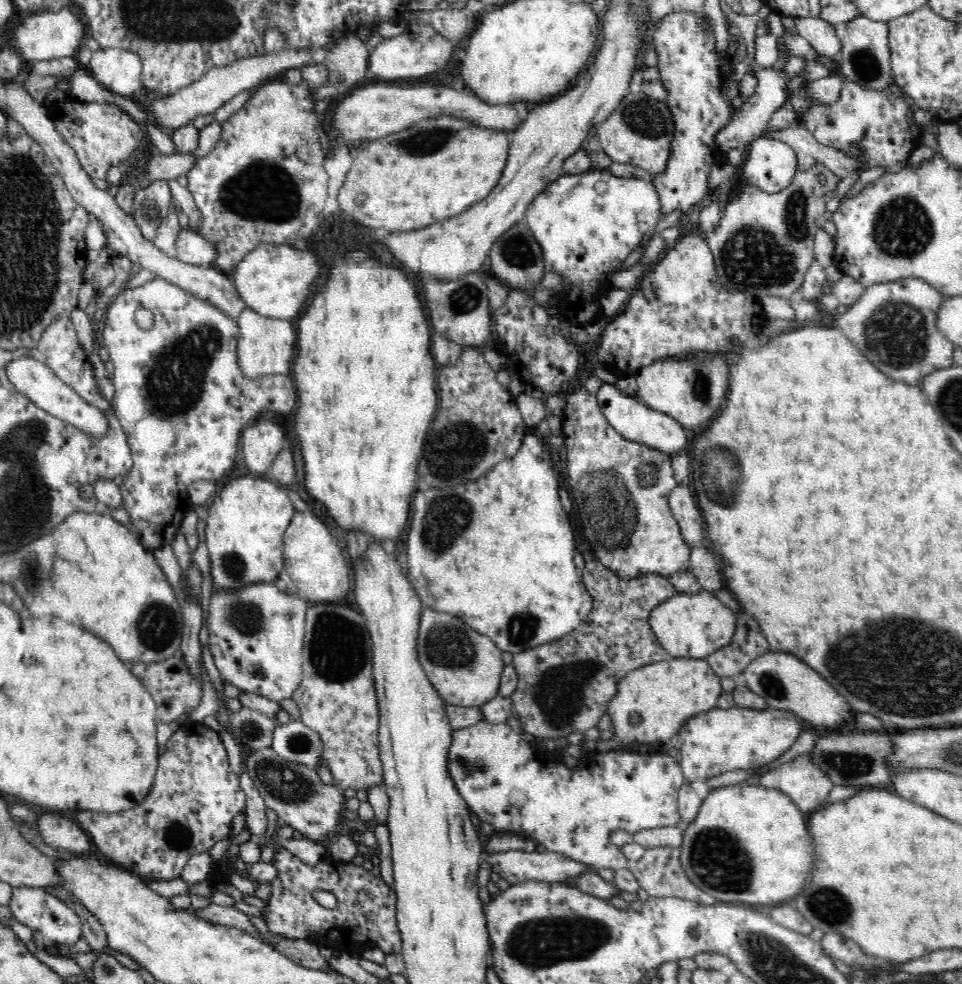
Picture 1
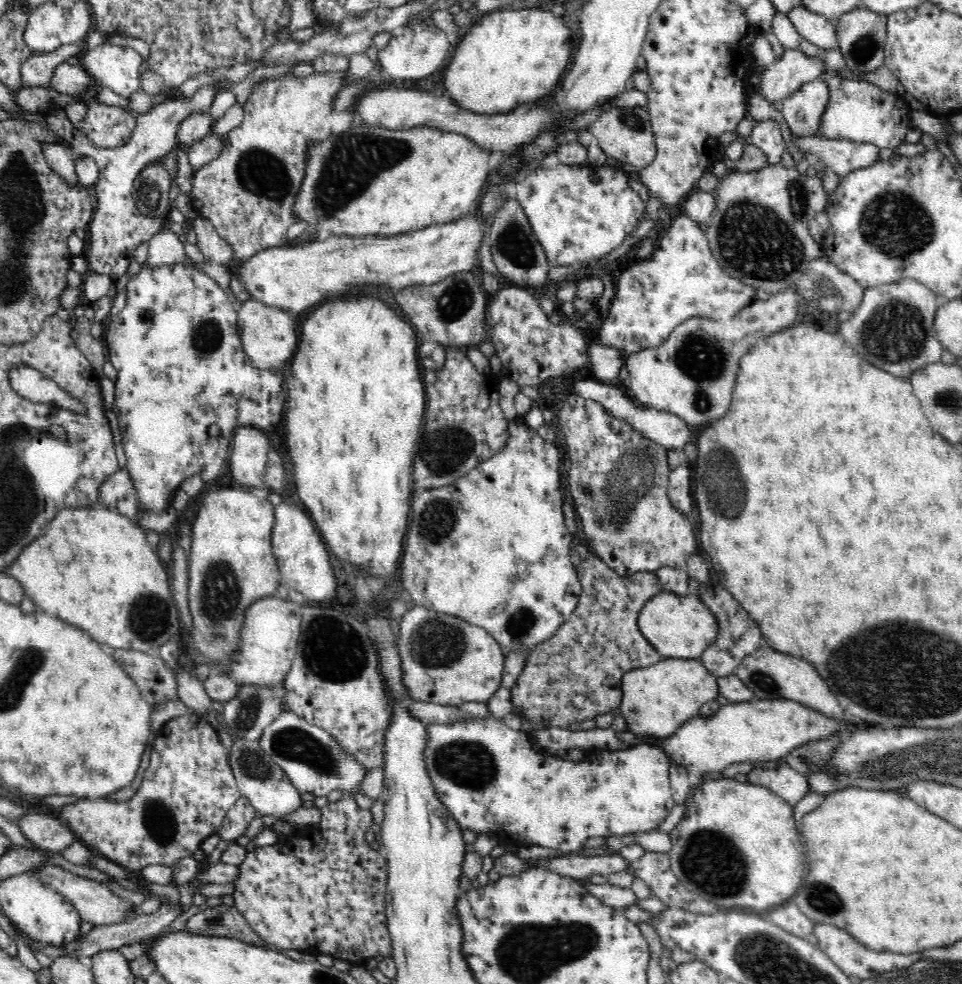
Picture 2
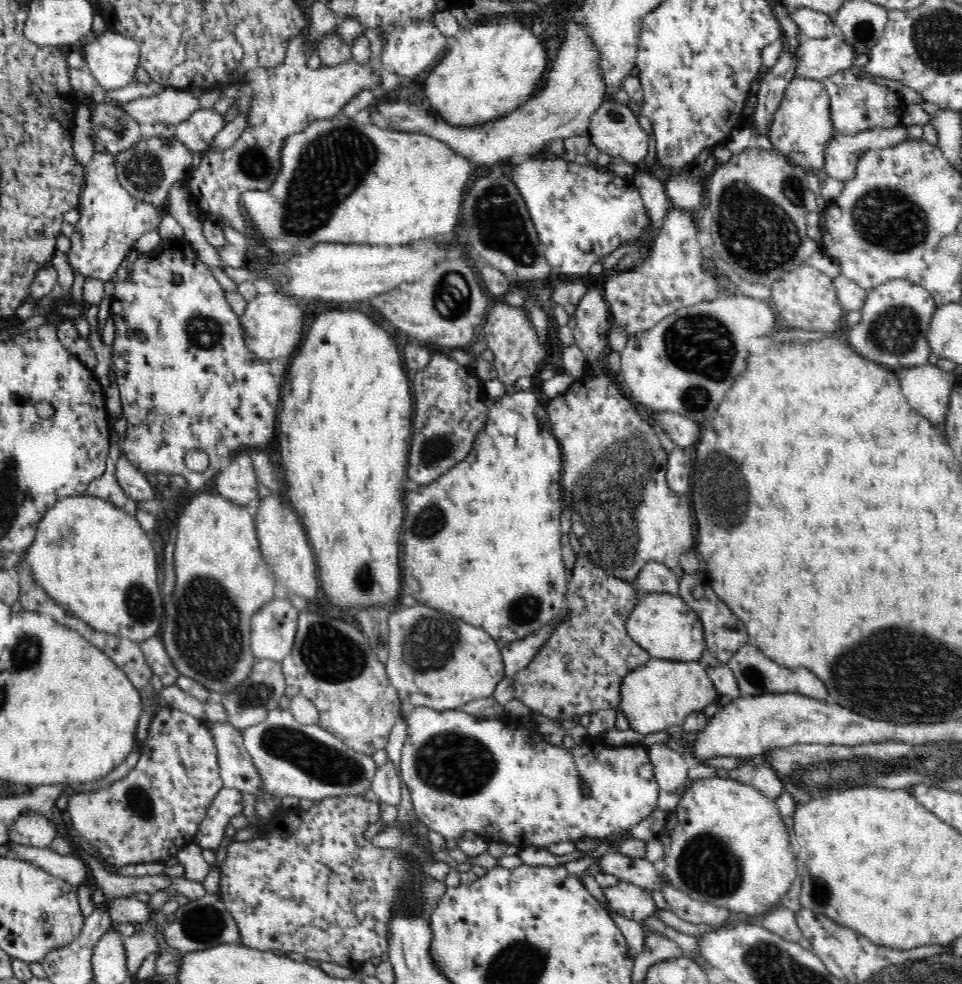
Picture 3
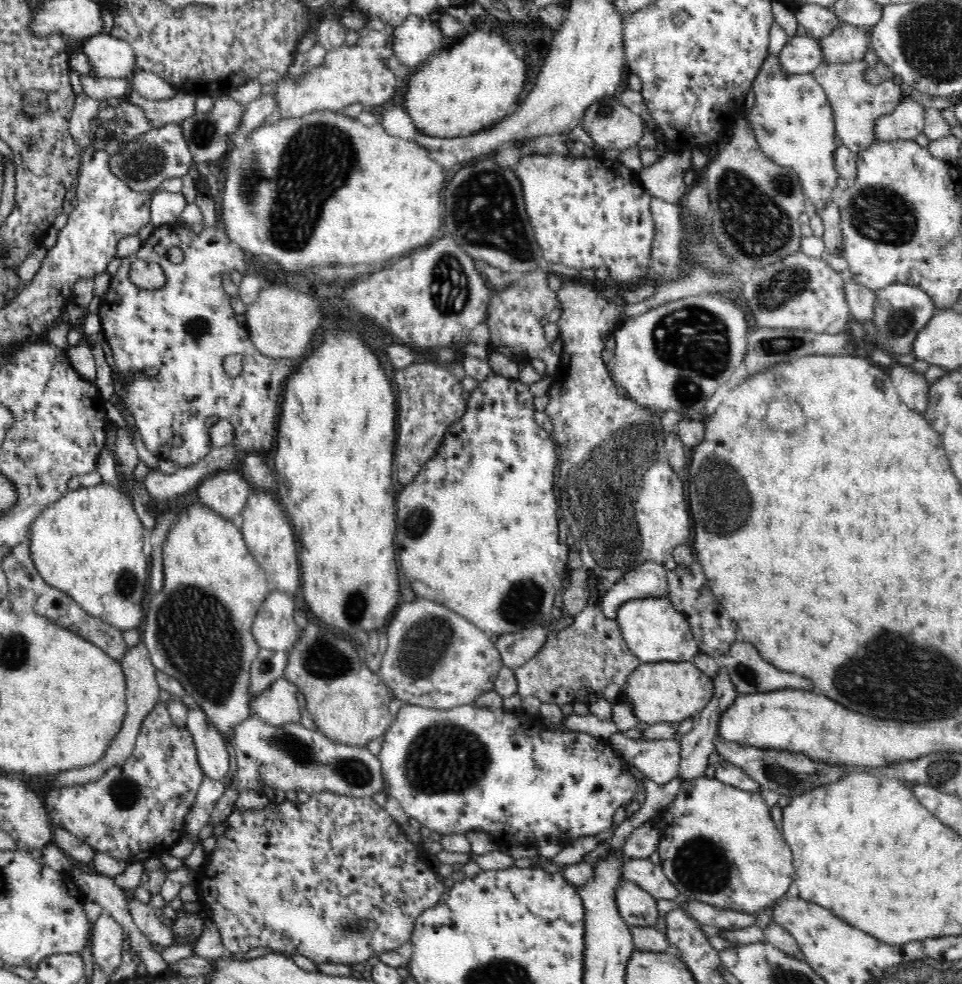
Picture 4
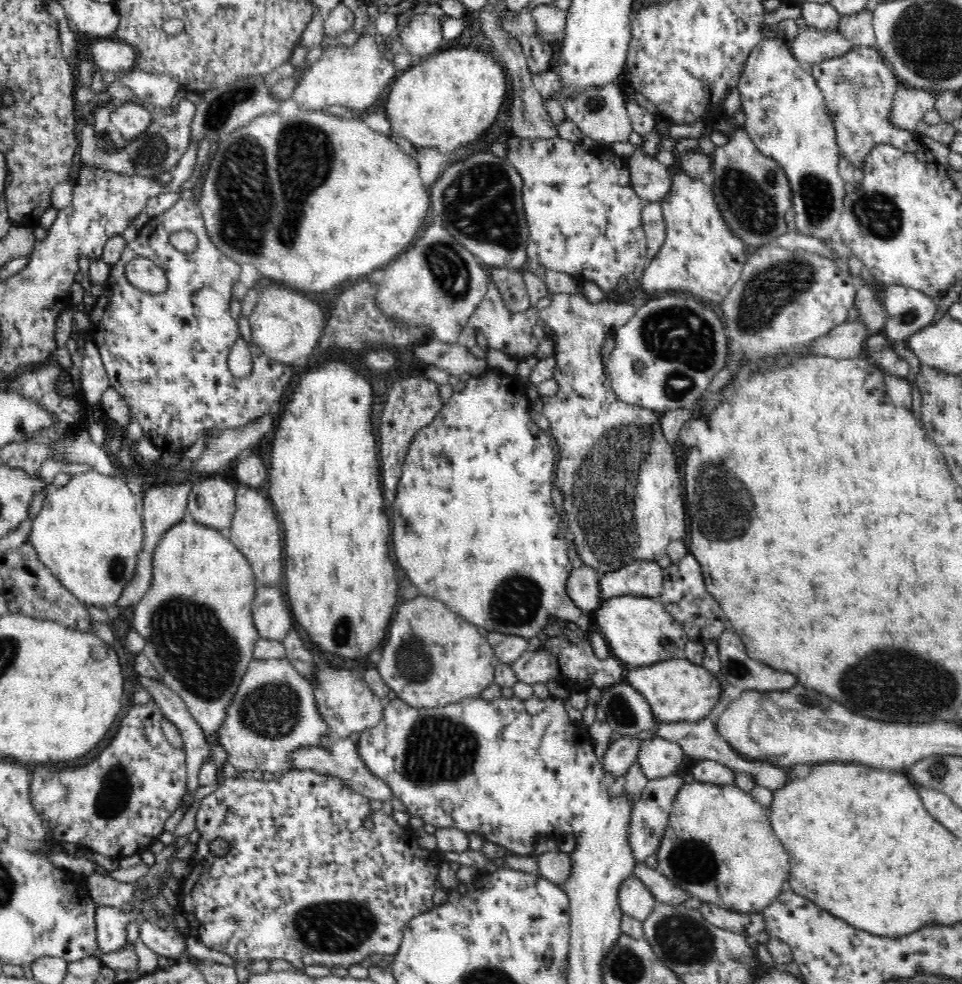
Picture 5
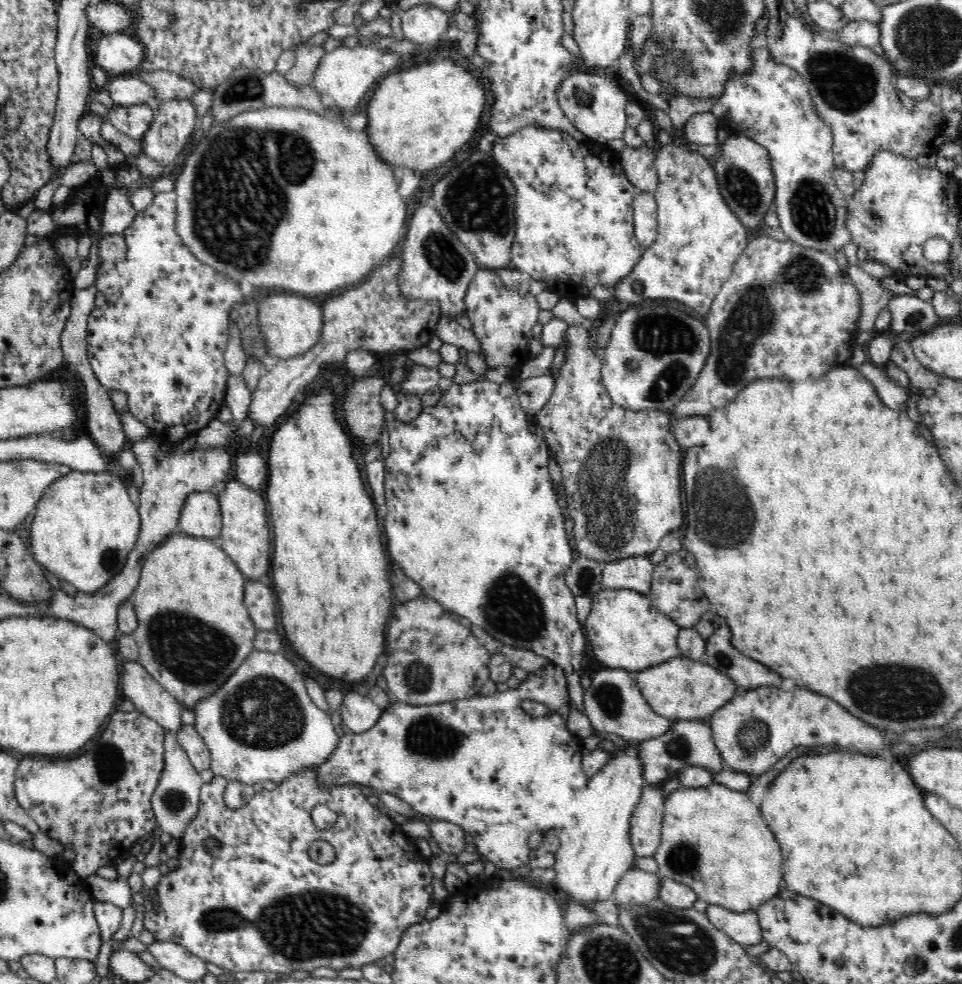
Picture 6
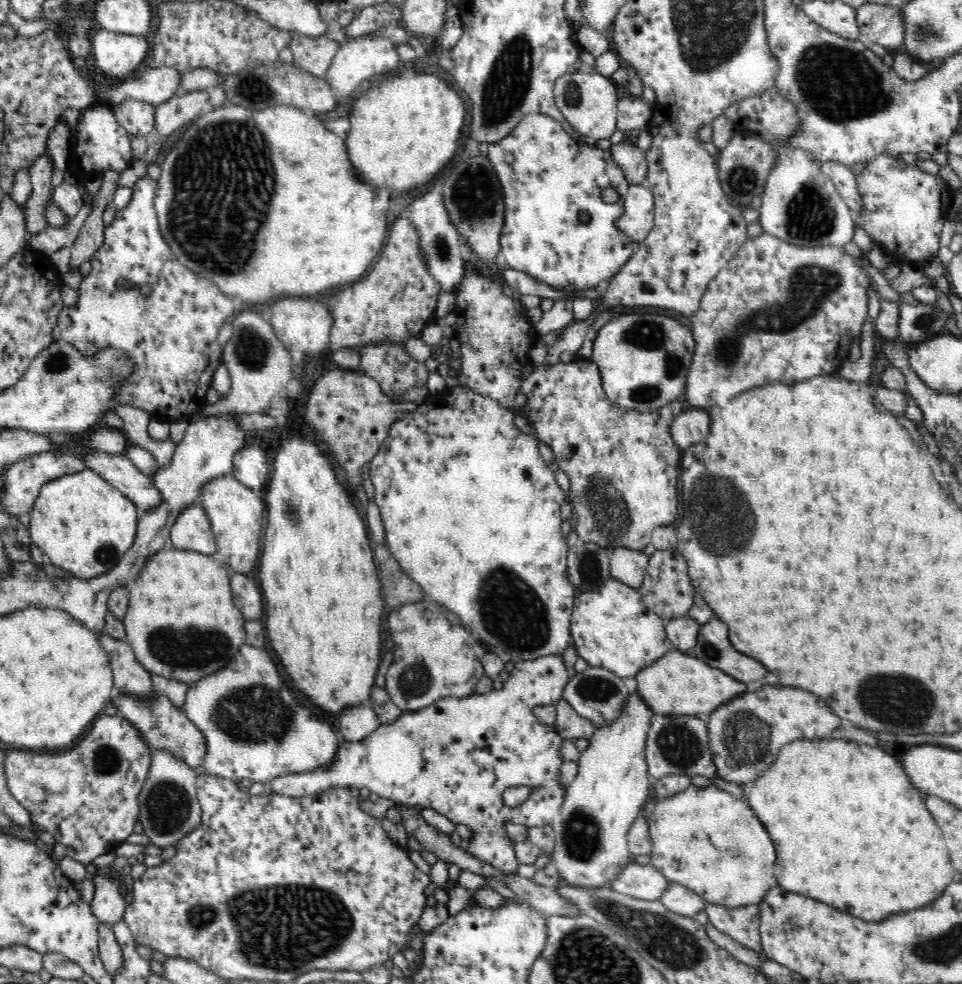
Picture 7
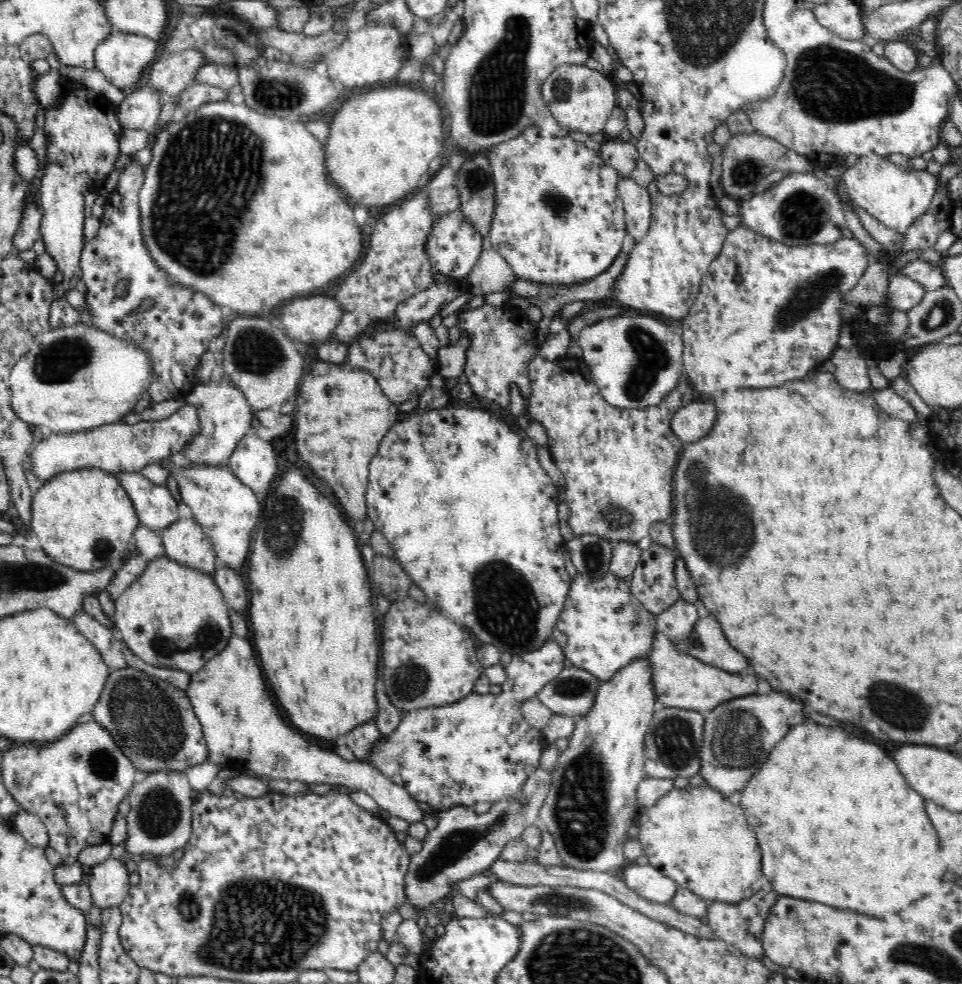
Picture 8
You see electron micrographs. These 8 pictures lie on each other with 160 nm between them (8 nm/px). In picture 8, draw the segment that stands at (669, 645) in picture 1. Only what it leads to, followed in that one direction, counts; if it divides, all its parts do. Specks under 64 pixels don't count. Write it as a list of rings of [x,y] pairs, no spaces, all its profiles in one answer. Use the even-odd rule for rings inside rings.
[[[610,571],[598,580],[578,573],[569,582],[562,607],[557,624],[549,634],[551,640],[560,645],[564,658],[570,660],[574,667],[588,671],[601,681],[608,681],[617,669],[628,664],[633,657],[640,657],[652,650],[656,615],[636,599],[627,580]]]

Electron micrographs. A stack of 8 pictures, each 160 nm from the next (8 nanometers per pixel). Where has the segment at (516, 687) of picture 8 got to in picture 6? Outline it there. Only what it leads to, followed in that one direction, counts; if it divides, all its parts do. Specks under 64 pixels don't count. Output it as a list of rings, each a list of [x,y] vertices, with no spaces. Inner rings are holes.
[[[550,663],[544,670],[531,673],[529,672],[529,677],[522,681],[519,684],[519,687],[517,689],[508,689],[505,691],[496,691],[493,695],[490,696],[483,696],[483,695],[475,695],[472,698],[469,699],[458,699],[458,700],[452,700],[448,701],[446,703],[442,704],[433,704],[433,705],[424,705],[423,707],[416,707],[412,706],[411,704],[401,703],[401,702],[393,702],[392,704],[382,711],[382,714],[380,715],[380,718],[378,719],[378,722],[370,728],[370,730],[367,730],[363,733],[354,733],[354,732],[346,732],[344,731],[344,734],[342,737],[340,737],[340,742],[338,743],[338,746],[334,749],[334,753],[326,760],[326,762],[320,764],[320,766],[316,767],[316,783],[318,785],[352,785],[352,786],[358,786],[362,789],[364,789],[366,792],[375,793],[376,791],[386,791],[388,793],[392,793],[392,795],[402,799],[405,803],[408,803],[409,806],[411,806],[416,812],[419,812],[419,814],[422,814],[424,818],[426,818],[428,821],[434,820],[444,820],[449,823],[457,824],[458,826],[462,827],[464,829],[464,832],[468,832],[468,834],[471,834],[473,836],[473,844],[475,844],[475,847],[477,848],[477,852],[480,854],[480,856],[483,856],[485,858],[485,862],[490,861],[495,864],[495,866],[499,868],[505,868],[506,870],[514,871],[514,869],[518,868],[519,866],[524,866],[530,858],[530,847],[528,847],[528,837],[530,834],[532,835],[532,832],[538,832],[540,831],[542,834],[542,840],[541,846],[544,847],[546,852],[550,852],[554,854],[554,865],[556,866],[556,852],[552,852],[552,850],[548,850],[546,846],[544,846],[544,836],[546,836],[546,832],[552,832],[554,834],[554,842],[552,842],[552,846],[556,848],[556,846],[560,846],[562,842],[560,842],[560,834],[562,834],[562,830],[564,828],[576,828],[576,826],[580,826],[578,822],[582,822],[584,818],[606,818],[606,816],[586,816],[586,814],[590,814],[590,810],[592,810],[592,796],[590,796],[590,792],[588,792],[588,777],[586,774],[584,774],[584,771],[582,771],[582,758],[581,750],[582,750],[582,738],[578,735],[575,735],[568,729],[568,725],[563,720],[558,720],[555,712],[552,712],[550,716],[547,717],[547,720],[542,720],[542,718],[538,718],[535,716],[532,716],[531,714],[528,714],[525,711],[525,708],[522,706],[523,701],[528,699],[529,701],[534,701],[536,703],[543,704],[544,706],[547,706],[550,710],[558,710],[560,706],[569,705],[569,694],[568,694],[568,686],[567,686],[567,680],[563,671],[563,668],[560,665],[556,665],[553,663]]]

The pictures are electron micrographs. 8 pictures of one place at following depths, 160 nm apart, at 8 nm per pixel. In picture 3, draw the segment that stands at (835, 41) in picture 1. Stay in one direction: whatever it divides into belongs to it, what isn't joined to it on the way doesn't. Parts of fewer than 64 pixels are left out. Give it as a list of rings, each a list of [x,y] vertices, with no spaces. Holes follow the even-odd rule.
[[[788,8],[790,19],[798,26],[799,33],[807,39],[824,39],[837,33],[833,18],[808,8]]]

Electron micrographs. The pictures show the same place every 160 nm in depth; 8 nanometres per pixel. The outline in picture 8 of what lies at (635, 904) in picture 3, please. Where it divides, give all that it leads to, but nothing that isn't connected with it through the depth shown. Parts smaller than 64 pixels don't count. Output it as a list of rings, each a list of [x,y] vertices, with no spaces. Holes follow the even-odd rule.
[[[636,862],[624,866],[622,880],[630,890],[640,896],[660,904],[670,903],[676,894],[676,881],[664,876],[662,871],[652,865],[640,865]]]

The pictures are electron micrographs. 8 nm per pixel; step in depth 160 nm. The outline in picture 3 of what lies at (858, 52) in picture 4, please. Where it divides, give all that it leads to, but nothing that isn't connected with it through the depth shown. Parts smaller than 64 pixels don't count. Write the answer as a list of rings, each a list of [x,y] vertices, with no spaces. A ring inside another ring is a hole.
[[[837,33],[824,39],[803,38],[793,54],[798,61],[796,78],[816,81],[852,68],[856,57],[853,48]]]

